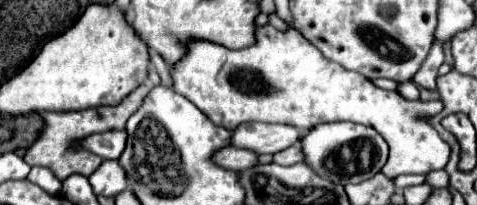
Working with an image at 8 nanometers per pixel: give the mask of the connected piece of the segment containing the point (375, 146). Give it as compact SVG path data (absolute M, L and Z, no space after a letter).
M333 122L319 124L313 130L305 132L301 138L301 150L305 154L305 162L325 180L333 180L333 184L357 184L369 180L385 166L389 156L387 142L383 136L363 124L355 122Z

